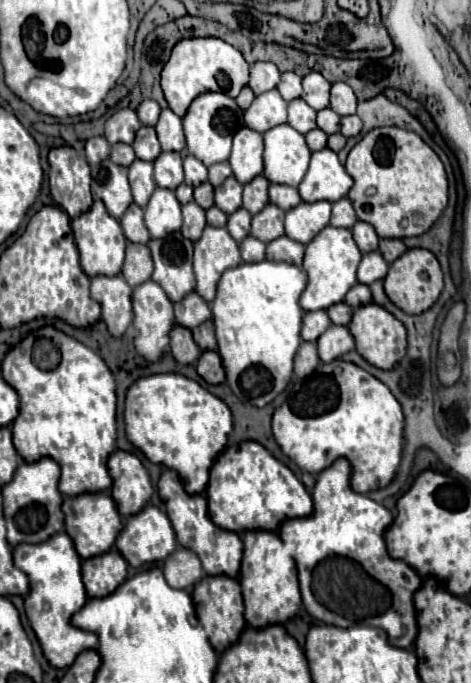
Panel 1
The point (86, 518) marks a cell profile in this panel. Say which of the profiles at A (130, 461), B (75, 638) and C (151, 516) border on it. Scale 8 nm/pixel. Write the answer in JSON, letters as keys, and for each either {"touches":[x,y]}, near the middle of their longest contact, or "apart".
{"A":{"touches":[115,504]},"B":{"touches":[73,544]},"C":{"touches":[119,533]}}

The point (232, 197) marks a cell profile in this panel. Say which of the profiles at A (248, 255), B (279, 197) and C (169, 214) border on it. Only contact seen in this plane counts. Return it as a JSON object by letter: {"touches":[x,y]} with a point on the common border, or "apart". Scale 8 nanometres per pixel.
{"A":"apart","B":"apart","C":"apart"}

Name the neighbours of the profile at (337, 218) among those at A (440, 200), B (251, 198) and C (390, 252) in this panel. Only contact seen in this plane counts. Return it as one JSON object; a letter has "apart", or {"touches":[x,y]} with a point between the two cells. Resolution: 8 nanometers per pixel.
{"A":{"touches":[353,207]},"B":"apart","C":"apart"}

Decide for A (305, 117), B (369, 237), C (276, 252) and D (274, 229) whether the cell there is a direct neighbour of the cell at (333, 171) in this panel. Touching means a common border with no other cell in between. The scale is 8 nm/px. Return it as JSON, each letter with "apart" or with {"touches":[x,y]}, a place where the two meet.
{"A":"apart","B":"apart","C":"apart","D":"apart"}

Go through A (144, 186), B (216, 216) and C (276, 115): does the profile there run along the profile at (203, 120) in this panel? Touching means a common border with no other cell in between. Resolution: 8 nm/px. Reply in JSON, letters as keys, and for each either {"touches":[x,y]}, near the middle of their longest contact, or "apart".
{"A":"apart","B":"apart","C":{"touches":[243,117]}}

